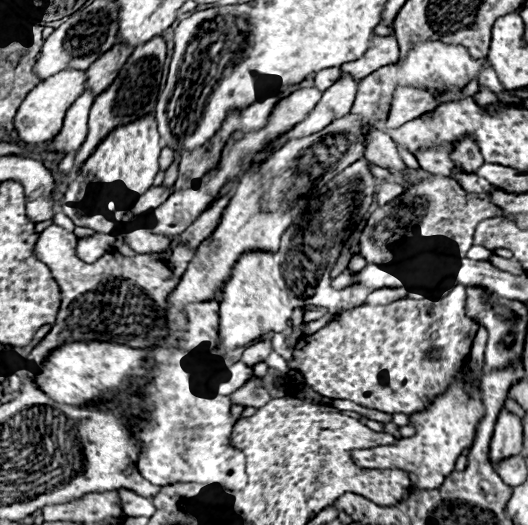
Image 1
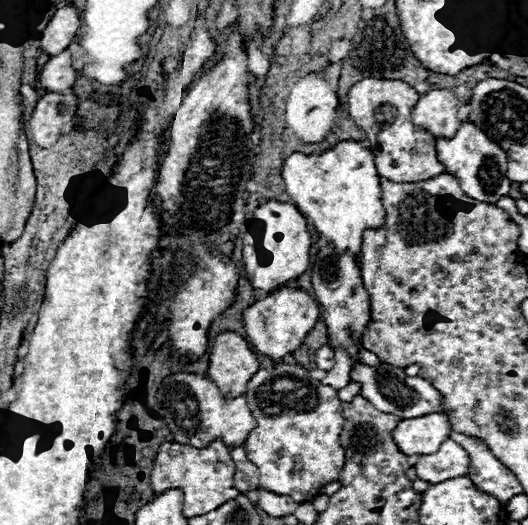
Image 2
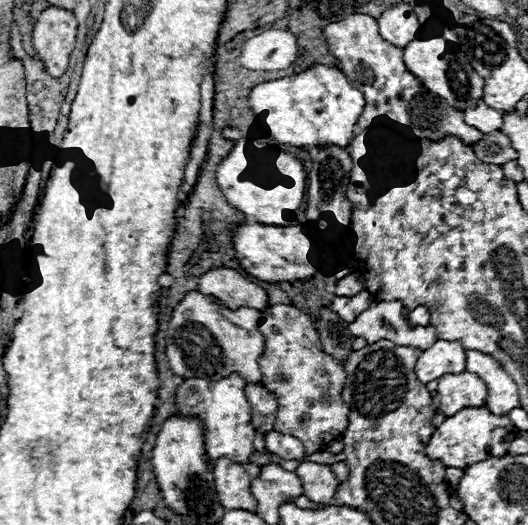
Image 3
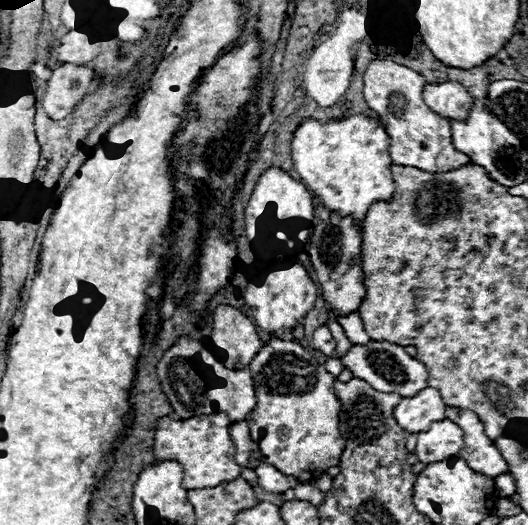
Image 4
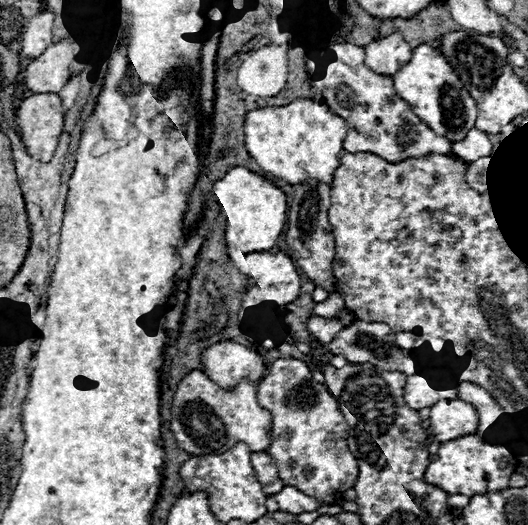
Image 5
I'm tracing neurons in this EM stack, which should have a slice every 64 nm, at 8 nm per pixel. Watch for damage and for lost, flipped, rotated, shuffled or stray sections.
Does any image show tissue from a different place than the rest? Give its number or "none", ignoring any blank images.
1

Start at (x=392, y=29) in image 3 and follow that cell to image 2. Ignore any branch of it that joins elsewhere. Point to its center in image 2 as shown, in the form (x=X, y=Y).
(x=438, y=111)

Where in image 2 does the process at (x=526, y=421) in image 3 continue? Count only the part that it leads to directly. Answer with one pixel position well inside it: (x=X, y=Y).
(x=518, y=507)

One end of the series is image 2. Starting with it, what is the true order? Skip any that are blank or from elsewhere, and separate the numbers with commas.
2, 4, 5, 3

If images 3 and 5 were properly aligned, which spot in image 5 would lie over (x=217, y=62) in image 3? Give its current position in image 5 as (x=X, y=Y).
(x=212, y=81)

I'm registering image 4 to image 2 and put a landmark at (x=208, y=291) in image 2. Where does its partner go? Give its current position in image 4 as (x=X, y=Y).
(x=216, y=268)

